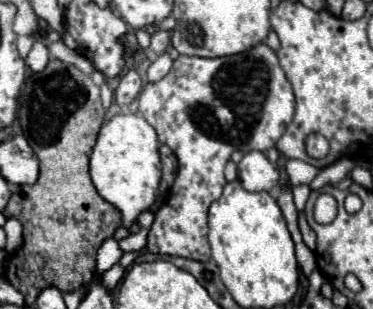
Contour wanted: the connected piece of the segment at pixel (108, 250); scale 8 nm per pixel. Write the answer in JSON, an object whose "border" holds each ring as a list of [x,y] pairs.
{"border":[[[114,238],[106,240],[98,250],[98,264],[96,264],[96,276],[102,276],[106,270],[110,270],[116,262],[120,262],[122,250],[118,248],[118,242]]]}

